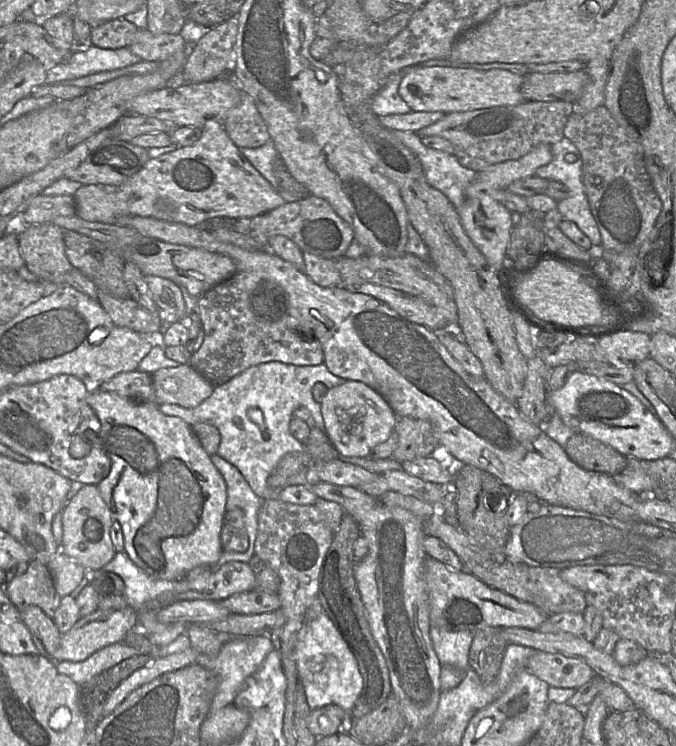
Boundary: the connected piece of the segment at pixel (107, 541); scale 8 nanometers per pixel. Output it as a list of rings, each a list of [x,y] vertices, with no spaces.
[[[84,485],[73,498],[65,503],[62,510],[63,539],[60,551],[73,558],[87,571],[103,567],[116,554],[110,535],[114,522],[115,519],[101,497],[98,486]]]

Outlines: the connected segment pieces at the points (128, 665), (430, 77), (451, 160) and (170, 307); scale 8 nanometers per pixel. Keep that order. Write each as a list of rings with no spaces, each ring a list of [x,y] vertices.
[[[149,654],[135,655],[93,677],[80,686],[81,704],[89,728],[94,730],[102,718],[103,708],[115,688],[134,671],[144,667],[155,658]]]
[[[413,66],[399,86],[401,98],[415,112],[466,112],[497,106],[517,105],[525,101],[521,94],[524,76],[509,70],[478,70],[457,67]]]
[[[391,132],[417,155],[428,183],[442,192],[458,210],[463,205],[466,189],[477,172],[462,166],[455,155],[425,146],[422,137],[416,132]]]
[[[146,276],[145,280],[163,323],[173,324],[187,318],[183,292],[176,283],[156,276]]]

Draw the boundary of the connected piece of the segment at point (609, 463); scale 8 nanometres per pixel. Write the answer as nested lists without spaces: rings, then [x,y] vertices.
[[[581,432],[573,433],[564,450],[574,463],[588,471],[614,476],[628,466],[626,456]]]

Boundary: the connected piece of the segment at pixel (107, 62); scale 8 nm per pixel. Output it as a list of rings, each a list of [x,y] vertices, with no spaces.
[[[88,44],[85,50],[74,50],[69,58],[57,65],[46,66],[46,84],[59,84],[78,79],[98,72],[117,70],[141,62],[141,58],[131,52],[128,47],[119,49],[103,49]]]

